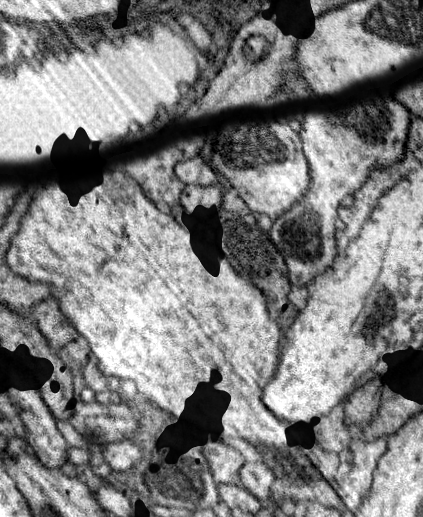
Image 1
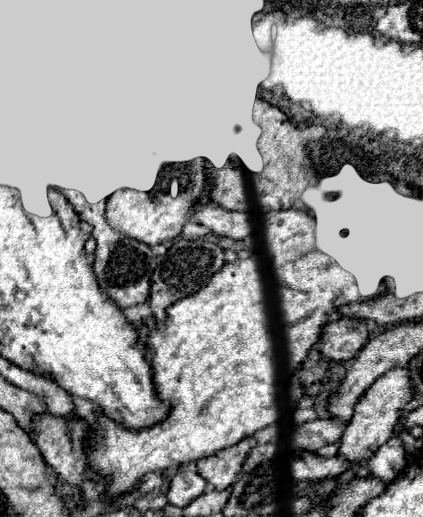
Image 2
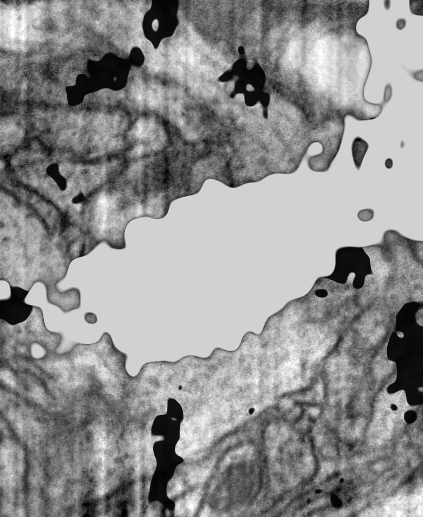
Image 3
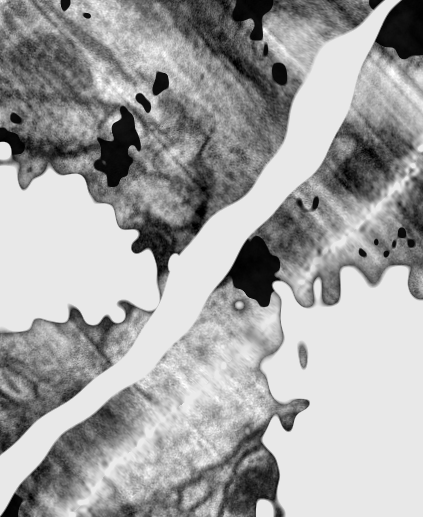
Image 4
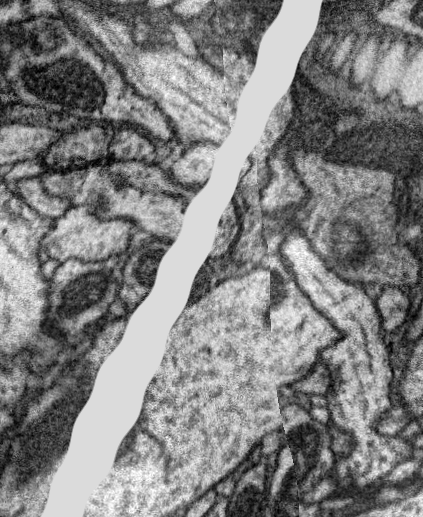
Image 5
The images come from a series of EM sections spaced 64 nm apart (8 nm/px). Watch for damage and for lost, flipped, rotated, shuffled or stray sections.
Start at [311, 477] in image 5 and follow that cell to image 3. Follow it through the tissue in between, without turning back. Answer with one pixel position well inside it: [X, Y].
[290, 462]

